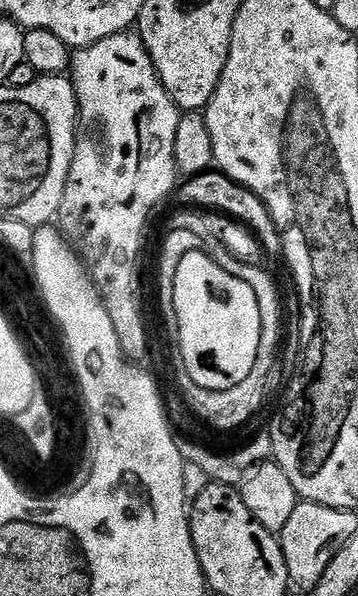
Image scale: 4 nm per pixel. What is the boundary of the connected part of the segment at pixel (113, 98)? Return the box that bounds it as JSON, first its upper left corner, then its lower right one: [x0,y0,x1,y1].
[57,32,181,364]

